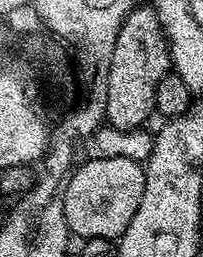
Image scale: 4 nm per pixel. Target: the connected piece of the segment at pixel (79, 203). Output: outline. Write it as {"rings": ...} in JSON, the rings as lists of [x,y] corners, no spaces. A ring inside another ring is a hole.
{"rings":[[[96,158],[79,163],[70,173],[70,178],[66,181],[60,196],[60,207],[64,210],[64,218],[68,222],[71,233],[82,240],[104,238],[117,241],[128,226],[128,222],[132,222],[132,214],[136,214],[136,206],[140,206],[145,181],[143,165],[132,158]]]}

